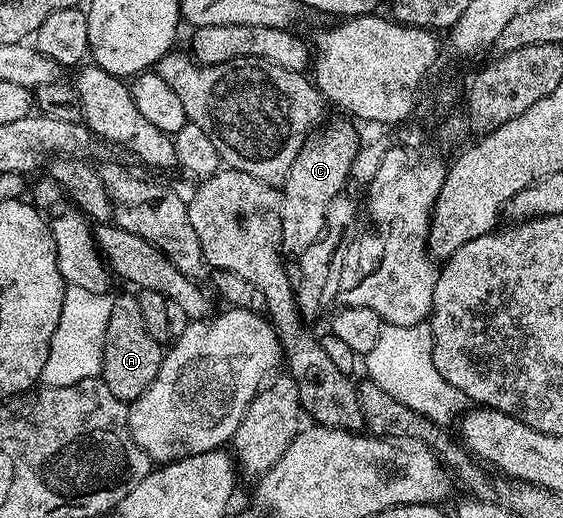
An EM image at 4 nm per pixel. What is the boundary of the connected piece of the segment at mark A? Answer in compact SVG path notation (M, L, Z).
M137 295L114 296L112 318L108 318L108 330L104 338L104 358L100 379L116 394L116 398L124 401L135 400L152 386L156 374L160 374L160 366L164 355L163 345L152 334L148 334L148 326L144 326L144 318L140 314Z

